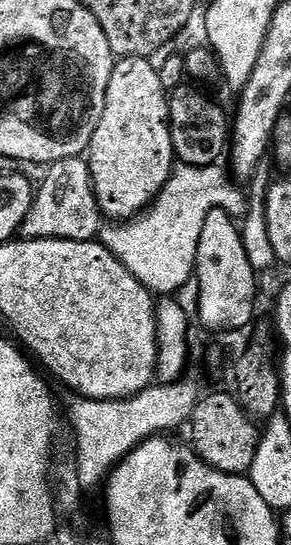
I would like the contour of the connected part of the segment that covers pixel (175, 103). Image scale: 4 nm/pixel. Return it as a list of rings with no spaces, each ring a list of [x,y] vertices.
[[[181,84],[175,89],[171,91],[170,97],[168,99],[168,123],[170,124],[170,140],[174,144],[174,152],[176,153],[177,159],[183,165],[186,166],[215,166],[217,163],[219,163],[221,160],[220,157],[225,157],[226,151],[229,149],[230,146],[230,114],[228,111],[228,114],[226,111],[223,110],[222,107],[219,106],[218,103],[215,102],[214,99],[211,98],[208,94],[203,94],[202,91],[199,90],[201,88],[199,85],[196,84]]]

